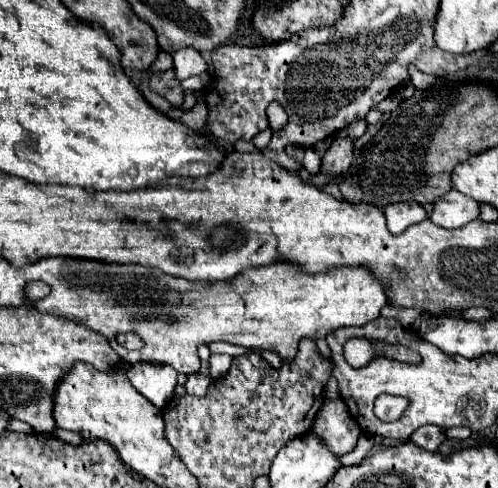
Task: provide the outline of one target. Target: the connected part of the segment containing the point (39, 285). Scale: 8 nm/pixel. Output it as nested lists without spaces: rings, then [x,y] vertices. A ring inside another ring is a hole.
[[[32,281],[32,283],[28,283],[28,287],[26,287],[26,301],[24,301],[24,303],[38,301],[38,299],[46,297],[48,293],[50,293],[50,287],[48,287],[46,283],[42,283],[42,281]]]

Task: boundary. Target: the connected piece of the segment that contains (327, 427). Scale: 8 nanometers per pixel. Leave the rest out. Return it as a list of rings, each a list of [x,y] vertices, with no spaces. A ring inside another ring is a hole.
[[[342,399],[326,401],[318,411],[314,429],[312,429],[336,455],[350,453],[356,447],[362,429],[356,419],[348,413],[348,407]]]

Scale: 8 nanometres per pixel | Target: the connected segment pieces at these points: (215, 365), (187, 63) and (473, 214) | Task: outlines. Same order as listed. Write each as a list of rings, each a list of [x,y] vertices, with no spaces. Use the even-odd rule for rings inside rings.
[[[212,355],[210,357],[210,375],[212,375],[212,379],[224,377],[226,371],[230,369],[232,359],[234,359],[232,355]]]
[[[194,49],[174,51],[172,59],[174,59],[174,75],[178,75],[178,81],[184,81],[192,75],[202,75],[204,71],[208,71],[206,61]]]
[[[450,189],[442,199],[438,199],[438,203],[434,203],[430,221],[446,229],[456,229],[478,219],[478,215],[480,205],[474,199],[462,195],[460,191]]]

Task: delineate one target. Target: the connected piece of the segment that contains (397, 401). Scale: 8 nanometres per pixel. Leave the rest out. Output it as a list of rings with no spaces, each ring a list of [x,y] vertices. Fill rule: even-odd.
[[[380,395],[374,402],[374,414],[384,422],[398,420],[402,413],[406,411],[408,403],[402,397],[396,395]]]

